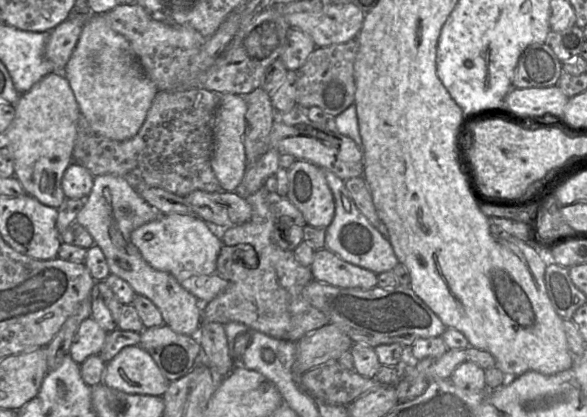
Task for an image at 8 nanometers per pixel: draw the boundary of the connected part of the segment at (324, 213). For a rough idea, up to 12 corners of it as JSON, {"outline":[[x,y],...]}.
{"outline":[[320,166],[287,169],[287,199],[306,223],[327,228],[334,196]]}

